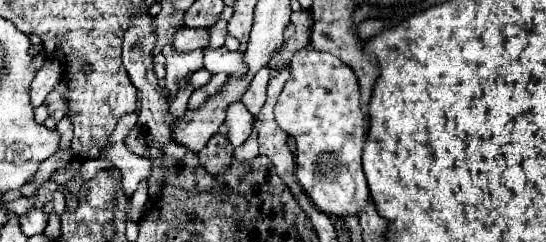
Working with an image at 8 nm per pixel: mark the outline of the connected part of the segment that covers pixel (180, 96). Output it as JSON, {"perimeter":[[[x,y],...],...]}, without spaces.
{"perimeter":[[[183,86],[183,88],[177,92],[177,96],[169,102],[169,114],[171,114],[173,120],[181,118],[181,116],[187,112],[187,100],[189,100],[191,92],[193,92],[193,90],[191,90],[189,86]]]}

